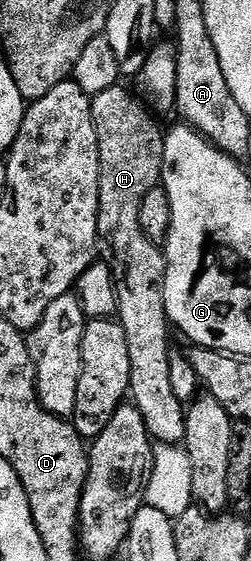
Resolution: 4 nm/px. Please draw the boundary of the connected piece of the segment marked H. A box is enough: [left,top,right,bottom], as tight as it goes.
[91,84,186,446]

